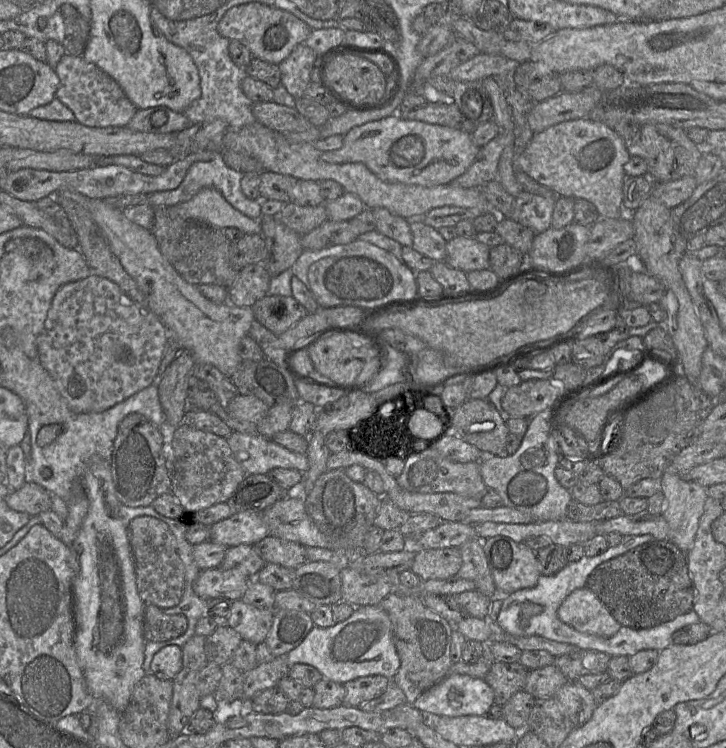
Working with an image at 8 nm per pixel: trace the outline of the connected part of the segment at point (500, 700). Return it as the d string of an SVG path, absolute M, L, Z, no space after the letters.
M494 662L484 680L493 689L495 703L503 706L513 694L524 690L529 670L519 662Z

